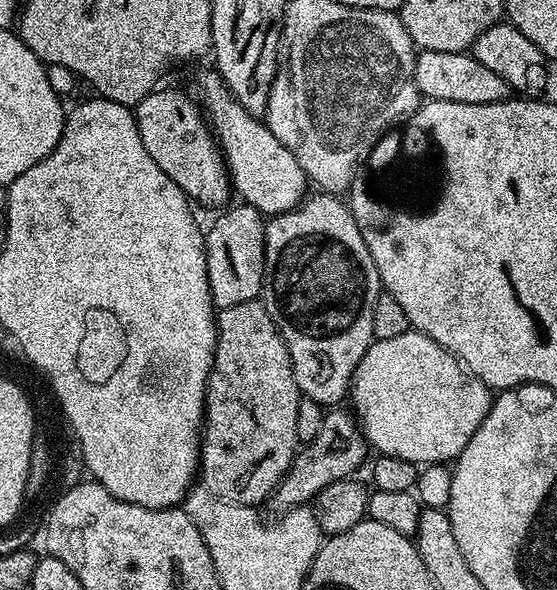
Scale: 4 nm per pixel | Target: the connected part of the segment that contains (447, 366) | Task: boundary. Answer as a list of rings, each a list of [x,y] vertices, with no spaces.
[[[415,330],[398,334],[398,338],[373,339],[362,362],[358,362],[350,389],[350,400],[356,403],[355,415],[369,445],[379,455],[406,458],[406,462],[417,466],[455,461],[466,442],[474,438],[478,426],[482,426],[486,414],[492,409],[493,399],[493,389],[438,346],[434,338]]]

